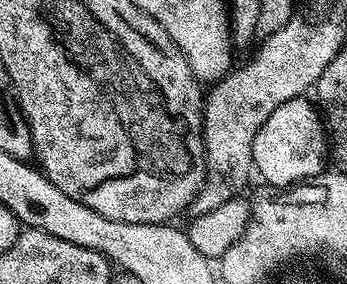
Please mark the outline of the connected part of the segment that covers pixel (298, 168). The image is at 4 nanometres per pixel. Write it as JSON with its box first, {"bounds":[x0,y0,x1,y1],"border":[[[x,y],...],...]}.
{"bounds":[252,96,326,188],"border":[[[301,96],[298,98],[290,99],[284,104],[280,104],[278,108],[274,109],[269,116],[269,119],[266,120],[264,124],[258,130],[258,136],[254,136],[254,148],[252,149],[252,164],[257,175],[261,174],[263,181],[267,183],[267,185],[273,188],[291,188],[299,183],[309,181],[316,177],[317,174],[321,173],[325,169],[324,160],[326,164],[326,131],[325,131],[325,123],[324,119],[321,115],[321,111],[317,109],[315,105],[311,102],[307,102],[308,98]]]}

